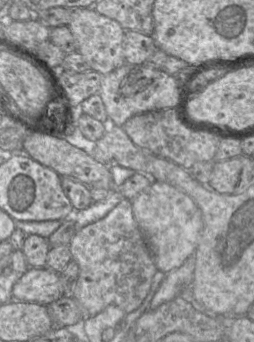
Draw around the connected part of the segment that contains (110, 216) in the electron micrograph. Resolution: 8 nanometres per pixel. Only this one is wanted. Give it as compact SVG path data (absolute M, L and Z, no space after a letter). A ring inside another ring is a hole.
M122 200L104 218L79 229L69 243L69 248L72 260L79 267L79 276L71 297L79 304L84 318L93 317L109 305L115 305L126 313L140 307L150 291L157 268L134 218L131 200Z

